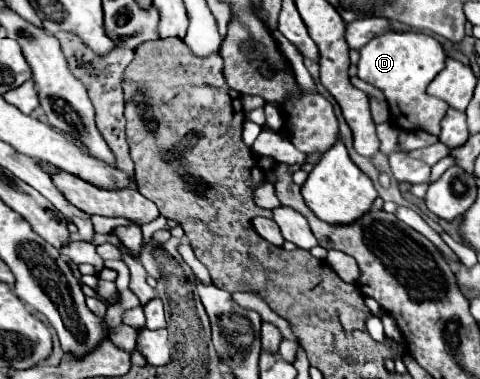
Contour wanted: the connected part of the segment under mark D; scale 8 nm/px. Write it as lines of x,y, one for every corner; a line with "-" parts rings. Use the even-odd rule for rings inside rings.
386,32
372,38
360,48
358,78
380,88
390,106
390,122
402,130
424,130
428,134
440,134
440,120
444,118
448,104
432,98
426,92
428,82
444,68
446,52
438,38
424,32

